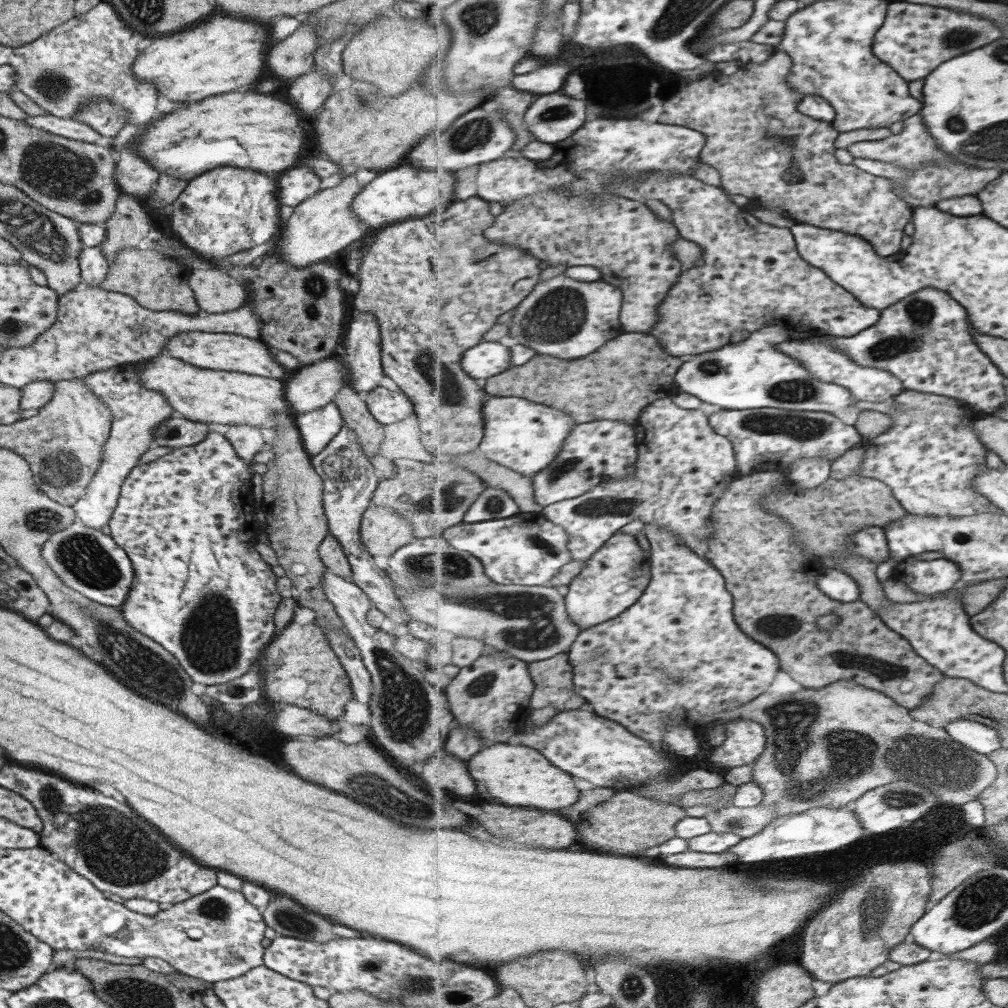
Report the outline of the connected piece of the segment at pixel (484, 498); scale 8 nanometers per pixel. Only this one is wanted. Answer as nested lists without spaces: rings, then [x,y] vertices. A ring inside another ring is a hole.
[[[487,485],[483,494],[467,511],[464,521],[474,523],[486,520],[499,520],[511,518],[521,512],[522,510],[517,501],[506,490]]]

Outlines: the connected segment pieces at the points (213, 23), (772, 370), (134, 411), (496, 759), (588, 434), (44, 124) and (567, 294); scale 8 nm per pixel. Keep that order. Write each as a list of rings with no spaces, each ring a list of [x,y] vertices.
[[[215,12],[193,28],[161,35],[139,51],[131,70],[138,79],[154,84],[159,98],[190,103],[206,96],[228,93],[261,76],[269,40],[263,24]]]
[[[769,326],[753,332],[748,339],[695,355],[681,365],[675,376],[676,386],[679,392],[692,394],[725,410],[767,407],[830,413],[853,409],[857,399],[849,388],[817,379],[801,361],[777,348],[785,340],[785,328]]]
[[[145,360],[123,363],[111,368],[92,372],[82,377],[84,385],[109,409],[112,414],[110,431],[103,445],[98,470],[91,477],[84,493],[72,504],[76,520],[85,526],[99,529],[108,525],[109,517],[115,508],[123,479],[138,465],[138,459],[153,443],[152,432],[172,416],[172,406],[157,391],[146,389],[133,372]]]
[[[515,740],[495,743],[477,753],[468,762],[473,778],[487,786],[489,794],[509,806],[527,806],[546,811],[573,807],[580,800],[581,791],[573,782],[573,775],[555,766],[540,750]]]
[[[612,418],[578,424],[568,436],[556,462],[534,476],[537,502],[545,508],[583,496],[610,480],[633,477],[638,469],[637,459],[640,455],[636,429],[635,425],[613,421]]]
[[[40,114],[39,116],[28,116],[23,122],[29,126],[43,129],[48,133],[70,138],[71,140],[83,141],[96,145],[109,145],[109,138],[102,137],[96,130],[93,130],[85,123],[75,121],[75,118],[57,118],[49,114]]]
[[[562,273],[547,281],[537,283],[531,294],[520,303],[510,322],[512,326],[510,336],[517,340],[517,343],[535,348],[538,356],[551,354],[559,358],[581,358],[581,356],[593,354],[597,348],[604,346],[607,340],[615,339],[626,333],[620,322],[623,303],[624,292],[608,282],[603,280],[579,282]]]

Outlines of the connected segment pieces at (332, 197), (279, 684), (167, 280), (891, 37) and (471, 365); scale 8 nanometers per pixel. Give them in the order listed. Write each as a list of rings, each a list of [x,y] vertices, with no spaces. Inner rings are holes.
[[[355,173],[343,178],[333,188],[317,192],[310,198],[303,200],[293,208],[292,214],[287,218],[283,228],[276,233],[275,259],[285,261],[287,266],[303,268],[305,265],[329,260],[327,256],[343,250],[347,244],[359,240],[368,226],[361,224],[351,212],[351,200],[361,192],[363,184],[357,182]]]
[[[291,620],[268,641],[262,654],[257,662],[261,668],[259,676],[263,678],[261,690],[267,700],[309,708],[334,721],[342,715],[345,703],[351,701],[353,695],[349,679],[329,646],[322,627],[315,622],[301,625]]]
[[[123,248],[108,264],[106,275],[98,286],[109,292],[122,292],[133,297],[137,304],[149,311],[181,312],[185,316],[195,316],[201,311],[193,291],[188,287],[189,272],[190,270],[184,270],[177,261],[166,259],[153,250]]]
[[[893,2],[884,26],[877,31],[873,50],[882,61],[907,80],[927,79],[943,62],[961,56],[965,52],[977,50],[1003,36],[999,24],[987,16],[976,13],[959,12],[956,9],[941,8],[929,4],[909,4]]]
[[[498,341],[479,343],[465,352],[462,359],[462,368],[475,379],[491,378],[511,367],[511,350]]]

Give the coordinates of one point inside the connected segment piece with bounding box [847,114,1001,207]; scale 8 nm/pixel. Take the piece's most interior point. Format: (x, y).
(934, 175)

